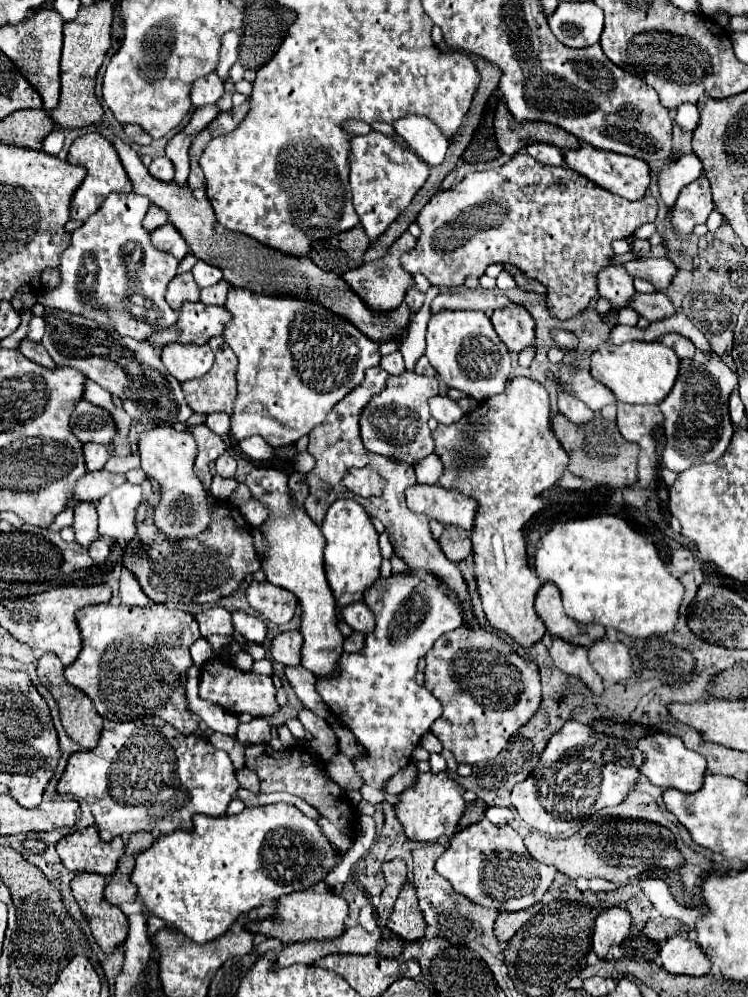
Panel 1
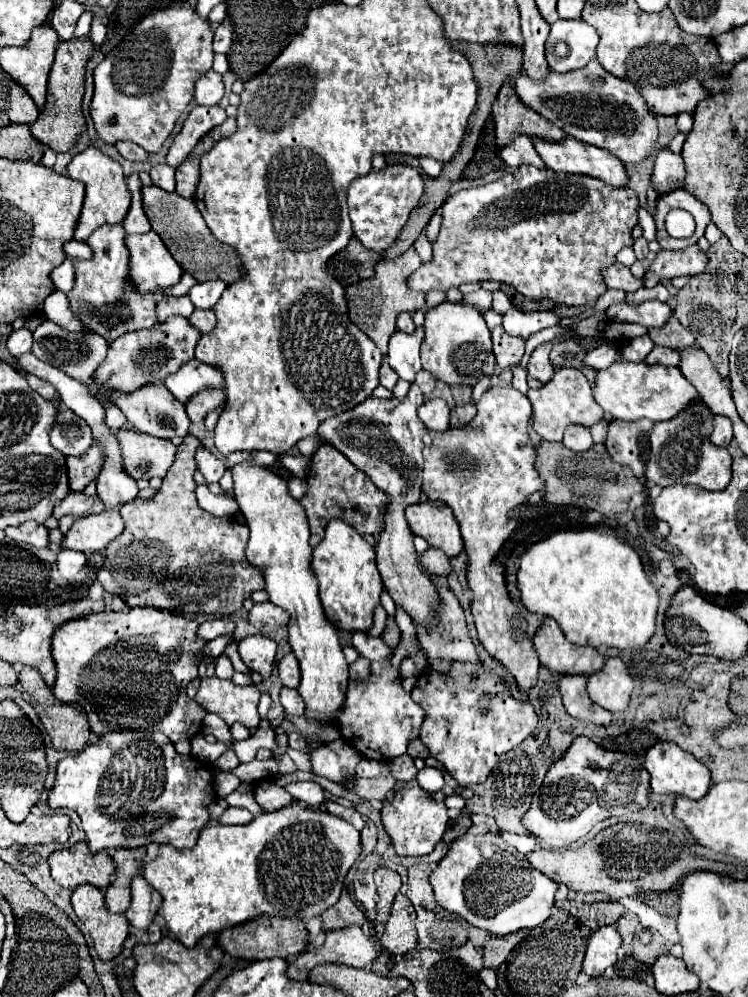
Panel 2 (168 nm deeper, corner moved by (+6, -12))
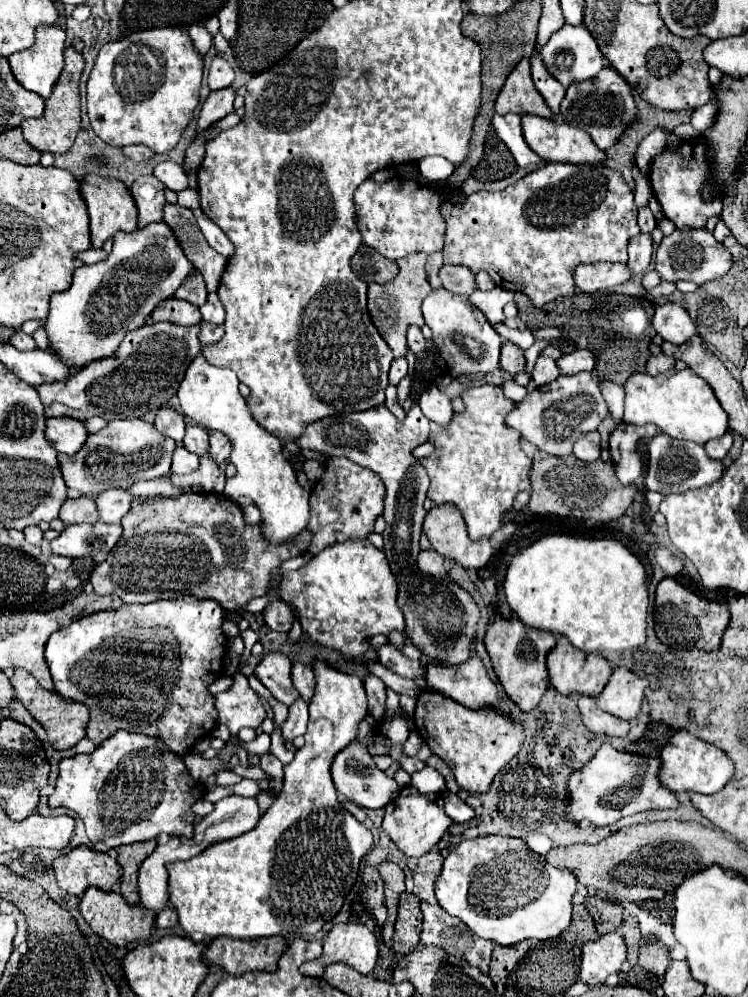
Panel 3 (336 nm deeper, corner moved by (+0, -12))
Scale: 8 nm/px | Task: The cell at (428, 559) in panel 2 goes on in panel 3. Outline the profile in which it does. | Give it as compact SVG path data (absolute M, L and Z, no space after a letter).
M433 549L421 551L417 563L419 563L419 569L421 569L423 573L427 573L427 575L433 575L433 577L445 577L445 575L447 575L443 555L439 555L439 553L433 551Z

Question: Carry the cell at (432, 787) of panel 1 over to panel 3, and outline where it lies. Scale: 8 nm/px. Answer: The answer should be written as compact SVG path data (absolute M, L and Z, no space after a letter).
M403 787L399 795L387 803L385 817L383 817L383 831L395 841L395 845L407 855L407 857L421 857L427 851L431 851L433 845L443 837L443 833L451 825L451 817L445 813L443 797L437 793L423 795L415 787Z

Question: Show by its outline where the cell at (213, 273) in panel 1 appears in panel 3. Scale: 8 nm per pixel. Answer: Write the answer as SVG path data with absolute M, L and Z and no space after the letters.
M209 293L207 303L201 307L201 315L203 315L203 319L209 321L209 323L221 325L221 323L225 321L225 309L223 309L217 293Z

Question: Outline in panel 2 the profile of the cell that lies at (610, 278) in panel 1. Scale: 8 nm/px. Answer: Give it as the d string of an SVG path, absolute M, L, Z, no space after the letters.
M621 301L607 309L607 317L613 321L639 323L645 327L665 327L671 315L671 307L661 301L645 301L641 305L627 305L625 301Z

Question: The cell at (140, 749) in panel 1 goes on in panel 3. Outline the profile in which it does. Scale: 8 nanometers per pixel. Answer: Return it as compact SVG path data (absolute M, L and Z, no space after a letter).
M117 731L111 739L103 741L93 753L75 755L59 763L59 779L53 795L49 797L49 807L67 807L75 811L87 827L91 847L97 851L109 851L113 847L155 839L161 833L189 839L193 835L193 817L195 817L191 807L203 795L205 785L201 785L189 775L183 759L173 751L169 751L163 739Z

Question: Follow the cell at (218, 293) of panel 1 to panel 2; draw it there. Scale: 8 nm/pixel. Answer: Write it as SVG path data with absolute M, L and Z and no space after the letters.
M195 309L193 315L191 315L191 319L189 319L189 323L191 323L195 329L199 329L203 335L207 335L207 333L213 331L213 327L215 327L215 315L213 315L211 309L209 309L209 311L205 311L205 309Z

